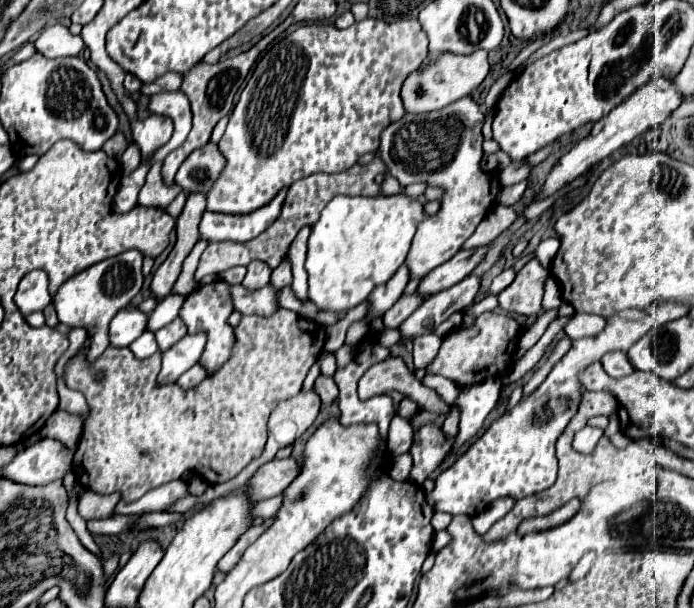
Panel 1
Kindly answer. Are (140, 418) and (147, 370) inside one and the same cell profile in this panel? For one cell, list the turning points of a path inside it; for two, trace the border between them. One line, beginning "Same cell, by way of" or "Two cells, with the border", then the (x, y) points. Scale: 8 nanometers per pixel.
Same cell, by way of (144, 414), (138, 399), (140, 385)

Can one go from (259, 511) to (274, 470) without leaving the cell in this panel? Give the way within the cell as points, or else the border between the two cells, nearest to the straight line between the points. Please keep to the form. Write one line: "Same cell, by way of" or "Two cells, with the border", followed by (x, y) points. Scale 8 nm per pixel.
Two cells, with the border (256, 502), (264, 501), (283, 494)

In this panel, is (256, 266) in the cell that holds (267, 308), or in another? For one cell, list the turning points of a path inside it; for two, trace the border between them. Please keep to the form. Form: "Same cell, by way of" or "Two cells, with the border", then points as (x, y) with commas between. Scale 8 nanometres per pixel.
Two cells, with the border (241, 285), (245, 287), (246, 290), (249, 291), (258, 291), (263, 287), (270, 286)

